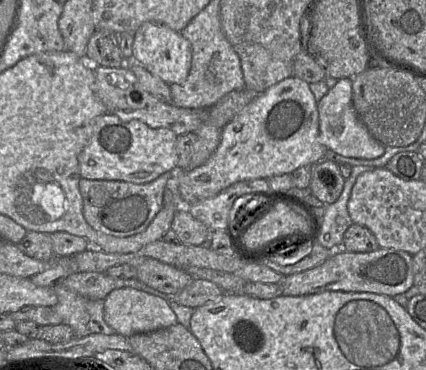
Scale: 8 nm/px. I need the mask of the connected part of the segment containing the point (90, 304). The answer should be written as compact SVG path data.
M61 283L53 286L58 298L53 307L62 319L62 323L70 326L75 337L91 334L115 334L104 319L104 300L85 298L65 288Z

